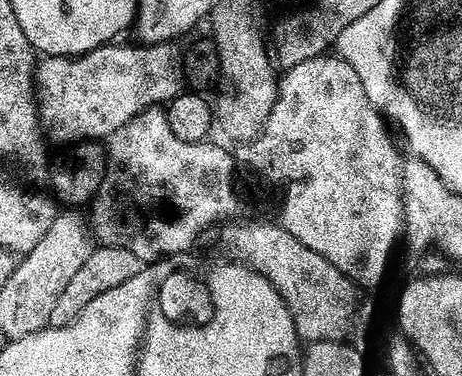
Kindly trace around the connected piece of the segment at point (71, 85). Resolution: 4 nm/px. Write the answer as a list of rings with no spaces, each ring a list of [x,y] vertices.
[[[173,42],[142,43],[137,45],[138,47],[114,46],[93,47],[90,51],[73,57],[47,55],[37,64],[34,82],[40,98],[36,106],[39,112],[50,111],[50,135],[56,142],[77,144],[82,140],[101,140],[103,137],[109,137],[133,115],[139,115],[148,107],[165,104],[183,90],[184,59],[180,51],[178,53],[174,48],[177,46]]]

